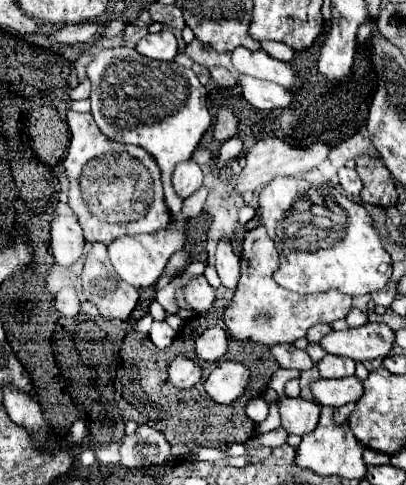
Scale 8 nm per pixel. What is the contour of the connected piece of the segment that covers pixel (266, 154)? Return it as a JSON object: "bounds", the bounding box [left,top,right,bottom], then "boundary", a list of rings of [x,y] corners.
{"bounds":[236,138,332,194],"boundary":[[[260,138],[246,154],[246,166],[242,168],[238,180],[236,180],[236,194],[244,194],[244,192],[254,192],[258,188],[262,188],[272,176],[278,174],[286,174],[286,176],[296,176],[298,172],[306,172],[310,168],[318,168],[328,154],[332,152],[332,146],[326,142],[314,142],[310,146],[292,146],[284,140],[278,138]]]}

